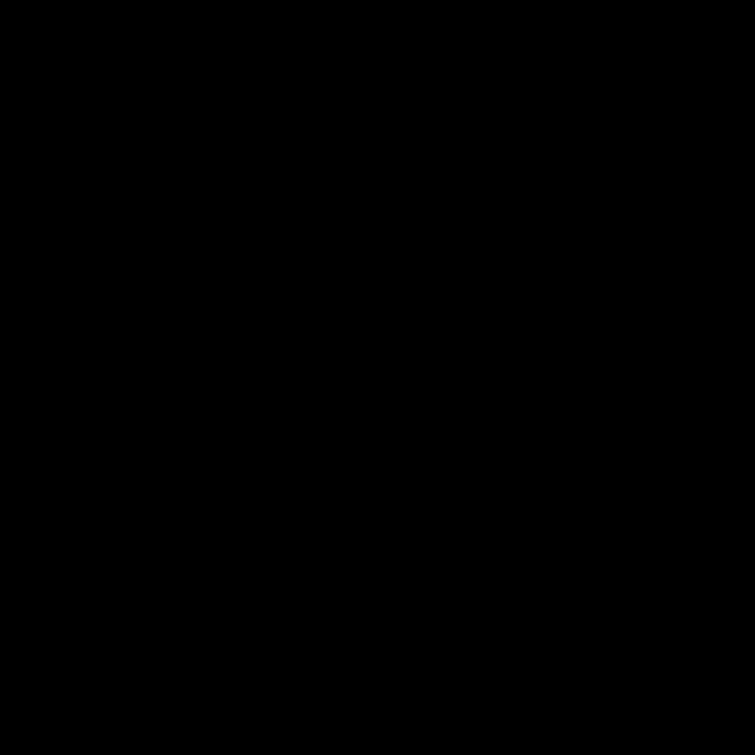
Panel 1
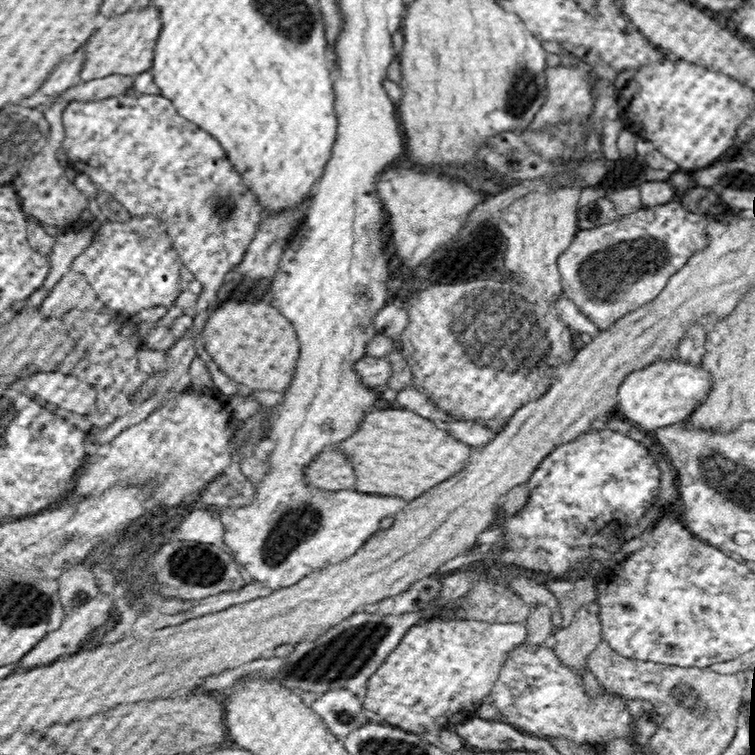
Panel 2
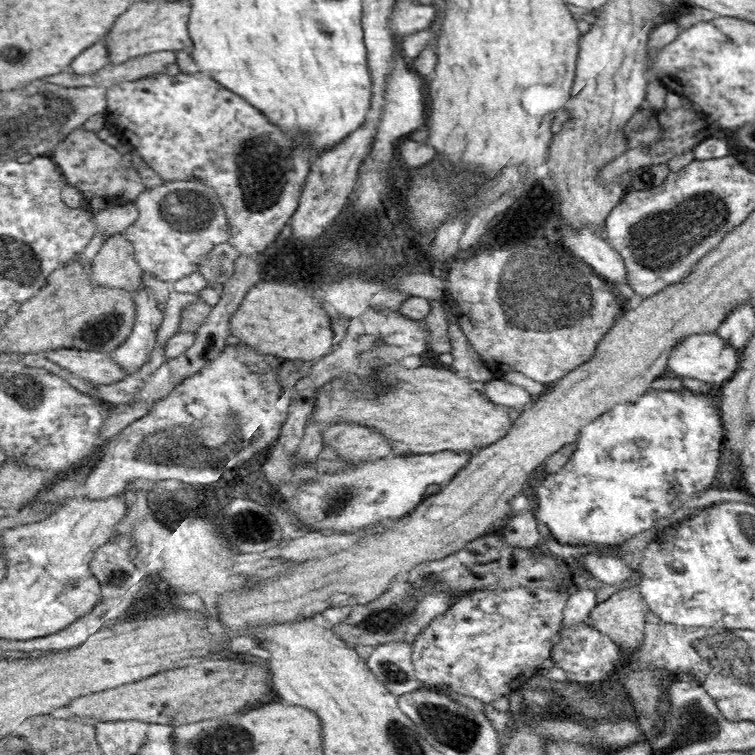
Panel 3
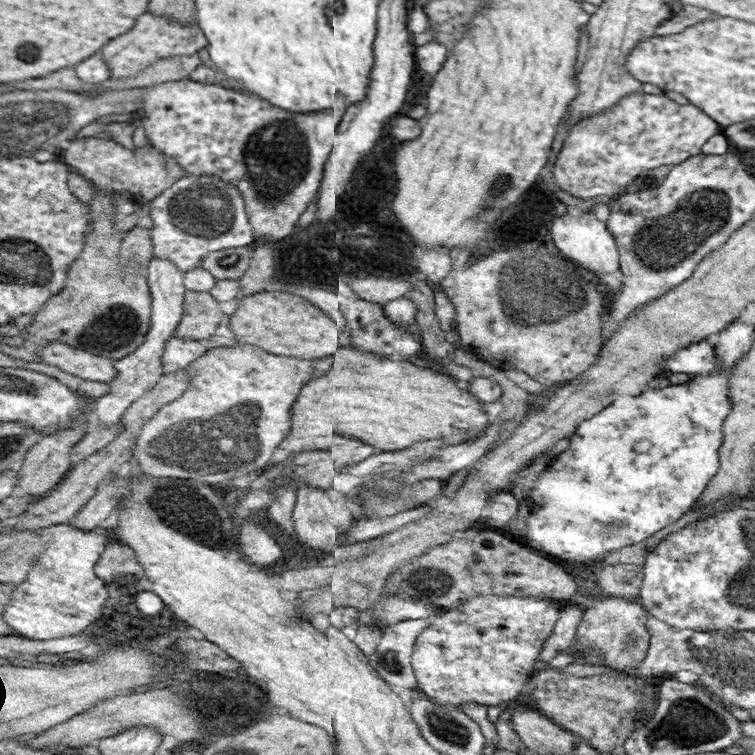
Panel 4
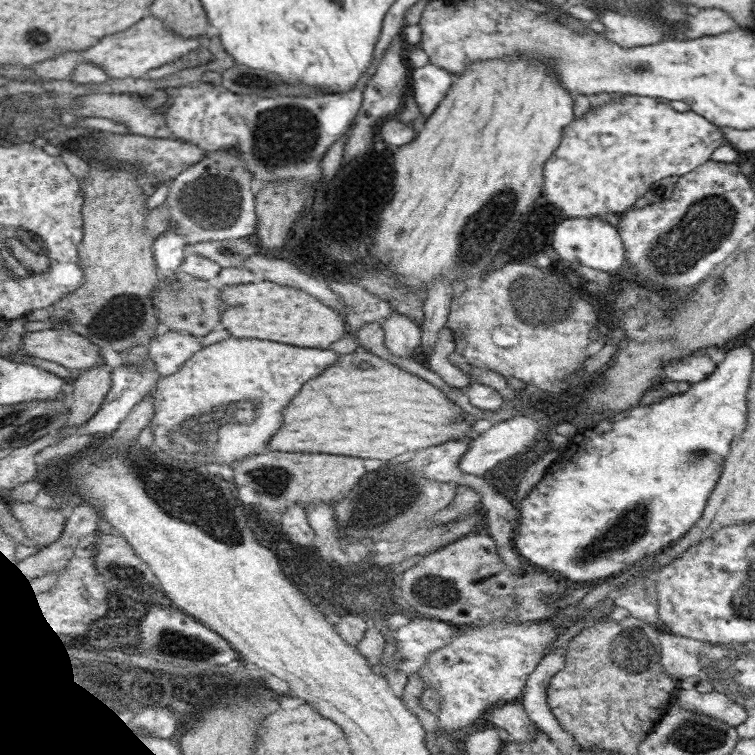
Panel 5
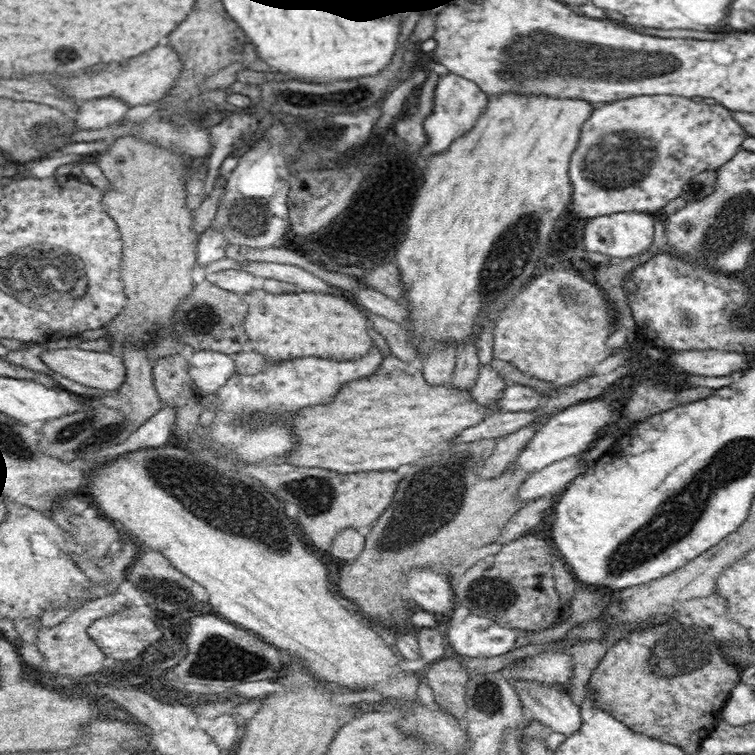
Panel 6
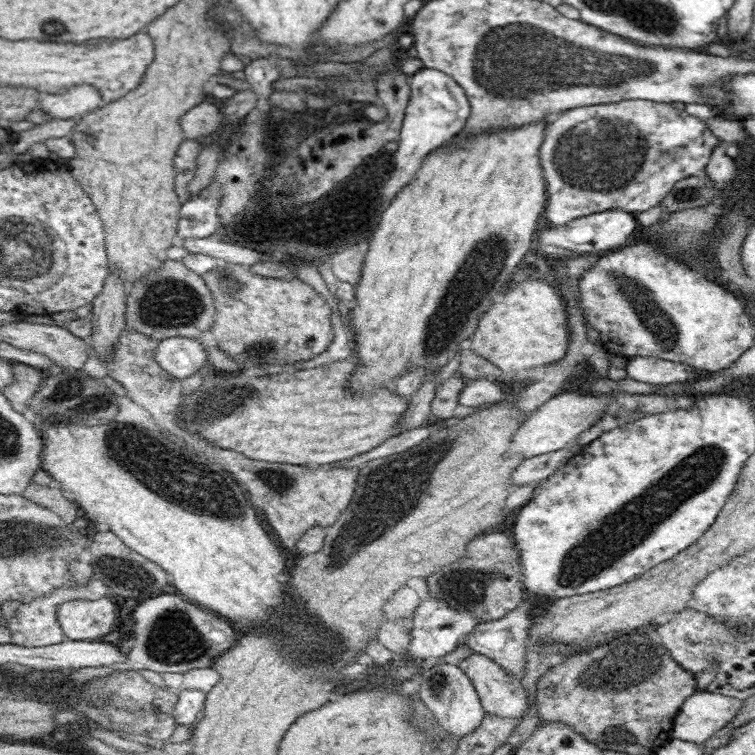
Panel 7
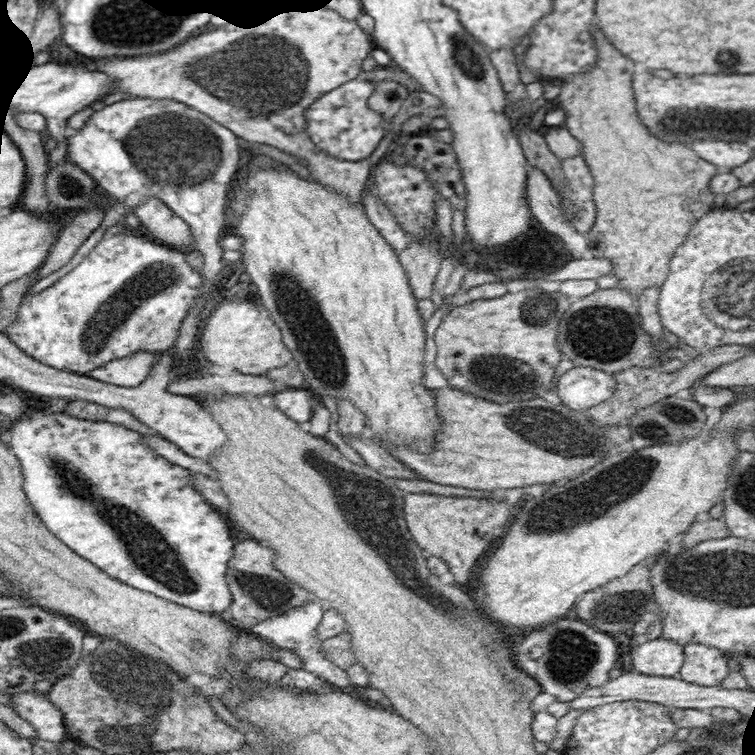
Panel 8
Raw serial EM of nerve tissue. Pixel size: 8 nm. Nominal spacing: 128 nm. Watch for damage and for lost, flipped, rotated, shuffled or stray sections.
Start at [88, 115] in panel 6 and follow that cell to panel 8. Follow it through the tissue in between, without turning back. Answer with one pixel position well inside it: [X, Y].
[727, 155]

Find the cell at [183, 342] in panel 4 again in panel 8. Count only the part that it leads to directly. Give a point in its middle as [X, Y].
[583, 387]

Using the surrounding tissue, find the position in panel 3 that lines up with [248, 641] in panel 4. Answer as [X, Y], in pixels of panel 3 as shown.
[254, 625]

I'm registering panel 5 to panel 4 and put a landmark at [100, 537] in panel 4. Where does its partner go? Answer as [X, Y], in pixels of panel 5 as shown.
[100, 528]

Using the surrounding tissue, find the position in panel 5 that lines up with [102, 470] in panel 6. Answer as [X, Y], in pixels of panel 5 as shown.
[63, 448]

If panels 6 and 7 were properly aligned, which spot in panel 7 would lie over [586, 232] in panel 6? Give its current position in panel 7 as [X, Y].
[557, 233]

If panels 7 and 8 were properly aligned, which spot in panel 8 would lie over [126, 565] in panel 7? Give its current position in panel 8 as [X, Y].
[628, 597]

